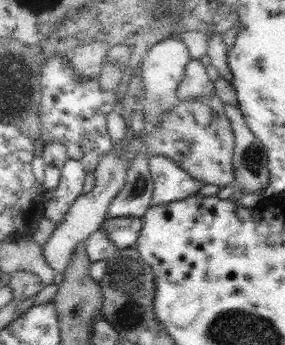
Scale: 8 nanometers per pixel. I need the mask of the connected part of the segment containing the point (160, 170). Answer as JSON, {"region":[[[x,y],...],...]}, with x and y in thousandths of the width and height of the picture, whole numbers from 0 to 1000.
{"region":[[[537,449],[519,461],[537,519],[537,594],[575,594],[663,565],[691,565],[719,536],[579,449]]]}

